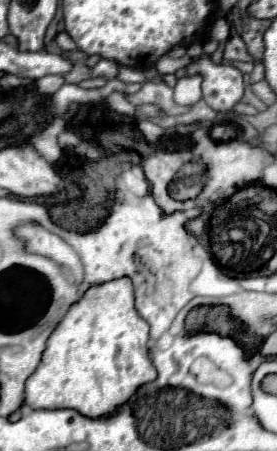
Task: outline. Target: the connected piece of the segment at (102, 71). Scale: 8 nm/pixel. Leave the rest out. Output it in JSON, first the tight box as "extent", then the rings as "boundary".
{"extent":[91,59,119,79],"boundary":[[[101,59],[93,69],[91,69],[91,77],[105,77],[105,79],[115,79],[119,75],[119,67],[115,61],[107,61]]]}

